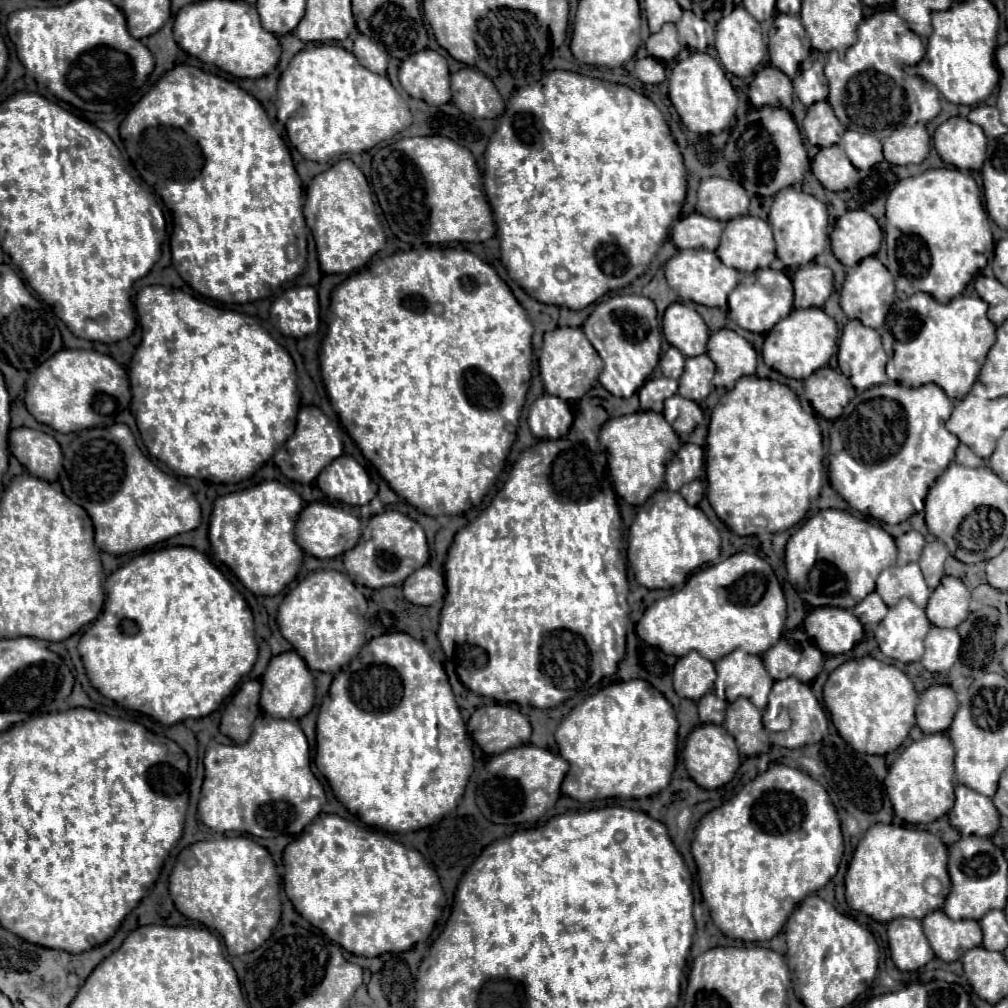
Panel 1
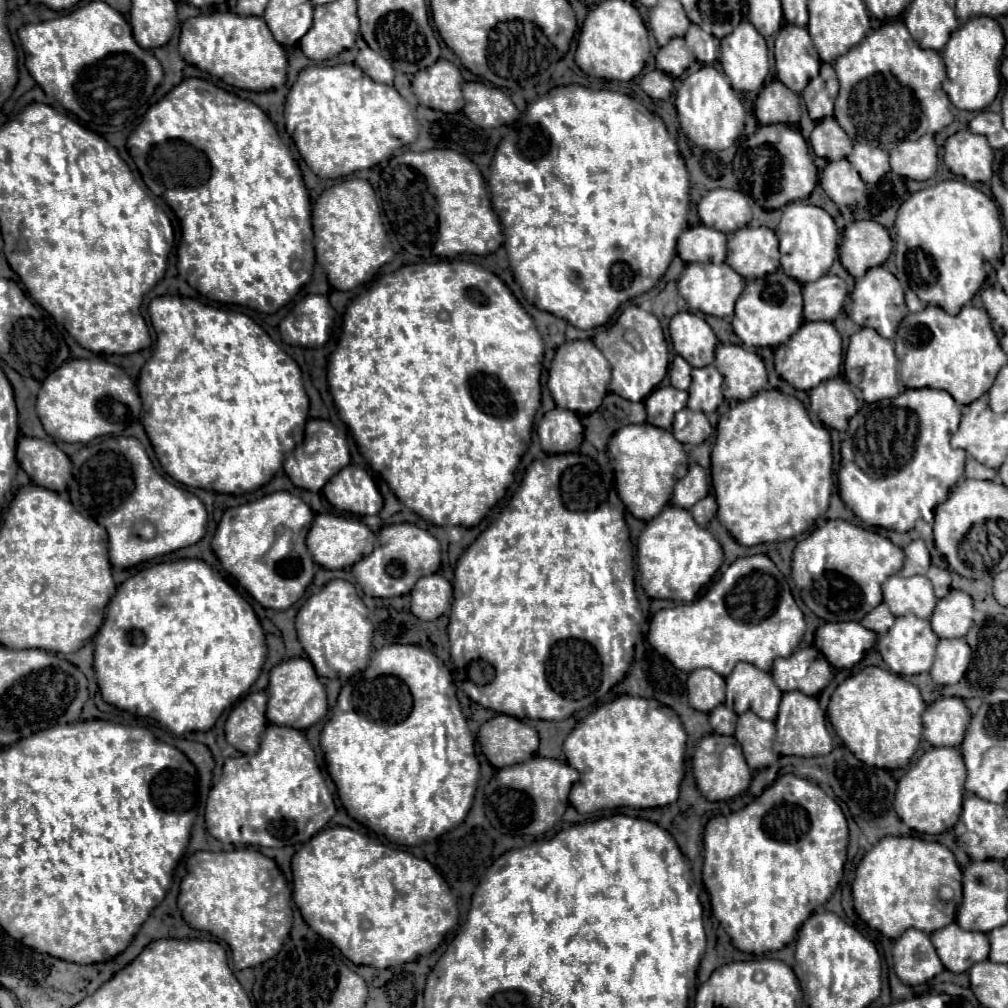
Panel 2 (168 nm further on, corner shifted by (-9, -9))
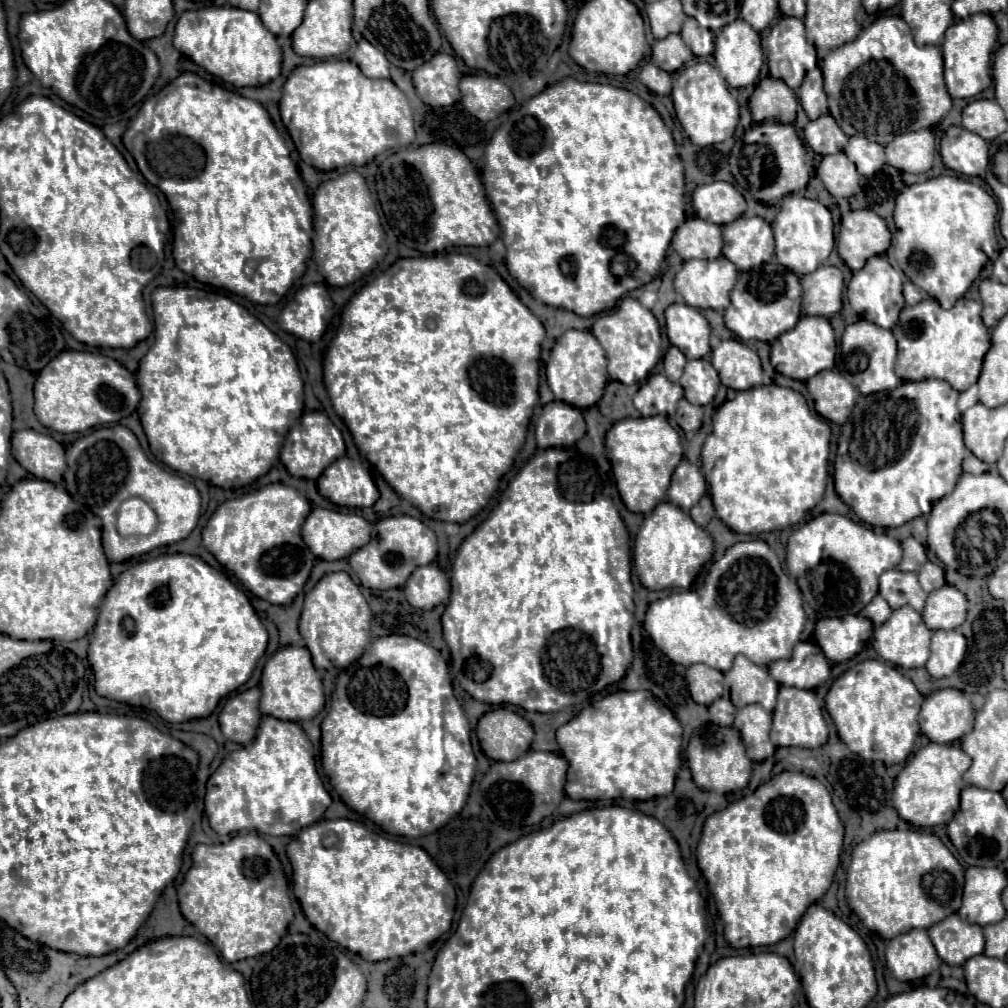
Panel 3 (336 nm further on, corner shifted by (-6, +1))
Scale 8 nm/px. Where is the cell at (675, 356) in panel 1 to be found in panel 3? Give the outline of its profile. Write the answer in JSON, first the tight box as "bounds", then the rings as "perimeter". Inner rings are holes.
{"bounds":[664,348,686,382],"perimeter":[[[670,348],[664,356],[664,374],[670,382],[678,382],[686,364],[686,356],[678,348]]]}

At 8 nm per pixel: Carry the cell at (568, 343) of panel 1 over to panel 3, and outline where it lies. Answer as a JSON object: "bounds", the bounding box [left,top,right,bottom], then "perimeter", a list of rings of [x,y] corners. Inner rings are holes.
{"bounds":[546,330,608,408],"perimeter":[[[584,330],[564,332],[564,336],[558,338],[552,348],[550,362],[546,366],[546,378],[556,400],[562,400],[576,408],[594,406],[602,398],[604,386],[608,382],[604,348],[600,346],[600,342],[594,338],[592,332],[584,332]]]}

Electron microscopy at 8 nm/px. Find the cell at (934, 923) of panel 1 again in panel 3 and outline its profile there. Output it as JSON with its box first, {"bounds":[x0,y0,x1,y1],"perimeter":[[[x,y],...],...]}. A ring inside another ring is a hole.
{"bounds":[928,914,984,964],"perimeter":[[[950,914],[944,922],[928,928],[928,936],[936,946],[936,952],[946,964],[964,964],[968,958],[984,952],[982,926],[962,922],[958,914]]]}

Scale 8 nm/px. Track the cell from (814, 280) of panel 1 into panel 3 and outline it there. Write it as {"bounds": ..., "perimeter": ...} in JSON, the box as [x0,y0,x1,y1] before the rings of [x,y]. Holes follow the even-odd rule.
{"bounds":[802,266,842,318],"perimeter":[[[820,266],[802,280],[802,310],[808,316],[830,318],[842,310],[842,272],[834,266]]]}

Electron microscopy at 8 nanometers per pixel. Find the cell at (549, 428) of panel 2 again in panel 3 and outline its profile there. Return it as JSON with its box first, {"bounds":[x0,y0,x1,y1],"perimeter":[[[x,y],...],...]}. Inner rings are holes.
{"bounds":[536,400,586,448],"perimeter":[[[558,400],[546,404],[536,422],[538,448],[574,448],[584,434],[586,422],[582,412]]]}

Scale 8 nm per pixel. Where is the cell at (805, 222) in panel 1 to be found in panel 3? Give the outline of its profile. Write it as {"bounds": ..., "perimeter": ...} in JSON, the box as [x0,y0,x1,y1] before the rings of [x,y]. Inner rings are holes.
{"bounds":[772,194,834,278],"perimeter":[[[790,194],[780,204],[780,212],[772,222],[774,238],[776,238],[776,258],[782,266],[792,270],[798,278],[810,274],[818,266],[822,266],[832,248],[834,248],[834,230],[832,230],[832,216],[826,206],[818,200],[810,200],[804,196]]]}

